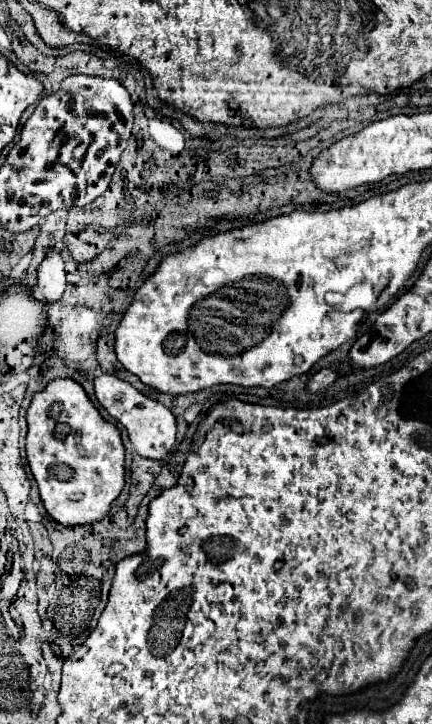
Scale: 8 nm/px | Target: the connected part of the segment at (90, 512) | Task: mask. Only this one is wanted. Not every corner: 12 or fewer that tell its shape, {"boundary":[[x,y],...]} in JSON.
{"boundary":[[69,377],[37,391],[27,461],[49,517],[101,521],[121,431]]}

